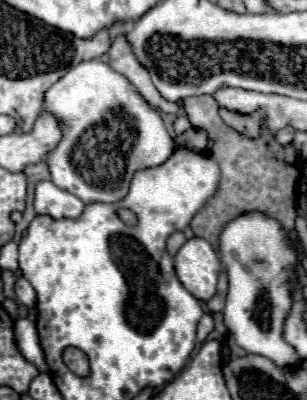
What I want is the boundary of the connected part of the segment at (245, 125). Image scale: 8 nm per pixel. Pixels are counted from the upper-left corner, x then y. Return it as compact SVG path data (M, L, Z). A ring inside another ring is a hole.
M221 108L219 116L223 118L223 122L229 128L233 128L235 132L239 132L247 138L259 138L259 134L261 134L261 116L259 116L259 112L255 112L253 116L237 116L235 112L225 112L225 108Z

